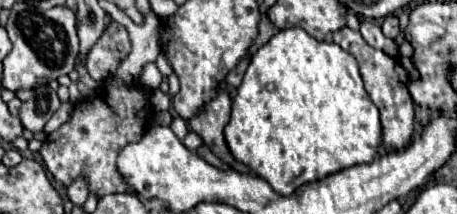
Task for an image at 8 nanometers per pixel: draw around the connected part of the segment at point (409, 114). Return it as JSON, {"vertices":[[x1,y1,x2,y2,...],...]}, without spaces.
{"vertices":[[342,28,332,34,332,40,342,46,348,54,352,54,360,66,360,76,364,80,364,88,370,94,372,102,380,110,380,122,382,122,382,132,384,132,384,144,392,150,400,150,400,146,406,146,412,138,414,132,414,104,408,94,408,72,400,66,398,58,392,58,384,54,382,50,376,50,368,46,362,38,360,32]]}

